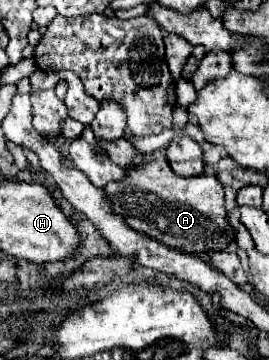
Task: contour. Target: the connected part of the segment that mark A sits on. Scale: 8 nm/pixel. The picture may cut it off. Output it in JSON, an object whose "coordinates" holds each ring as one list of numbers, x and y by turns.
{"coordinates":[[160,150,152,156,140,156,134,160,134,168,128,168,126,172,128,176,122,182,108,184,104,192,112,198,114,212,122,214,138,232,194,256,224,252,234,242,236,230,228,222,224,188,216,176,178,176]]}

